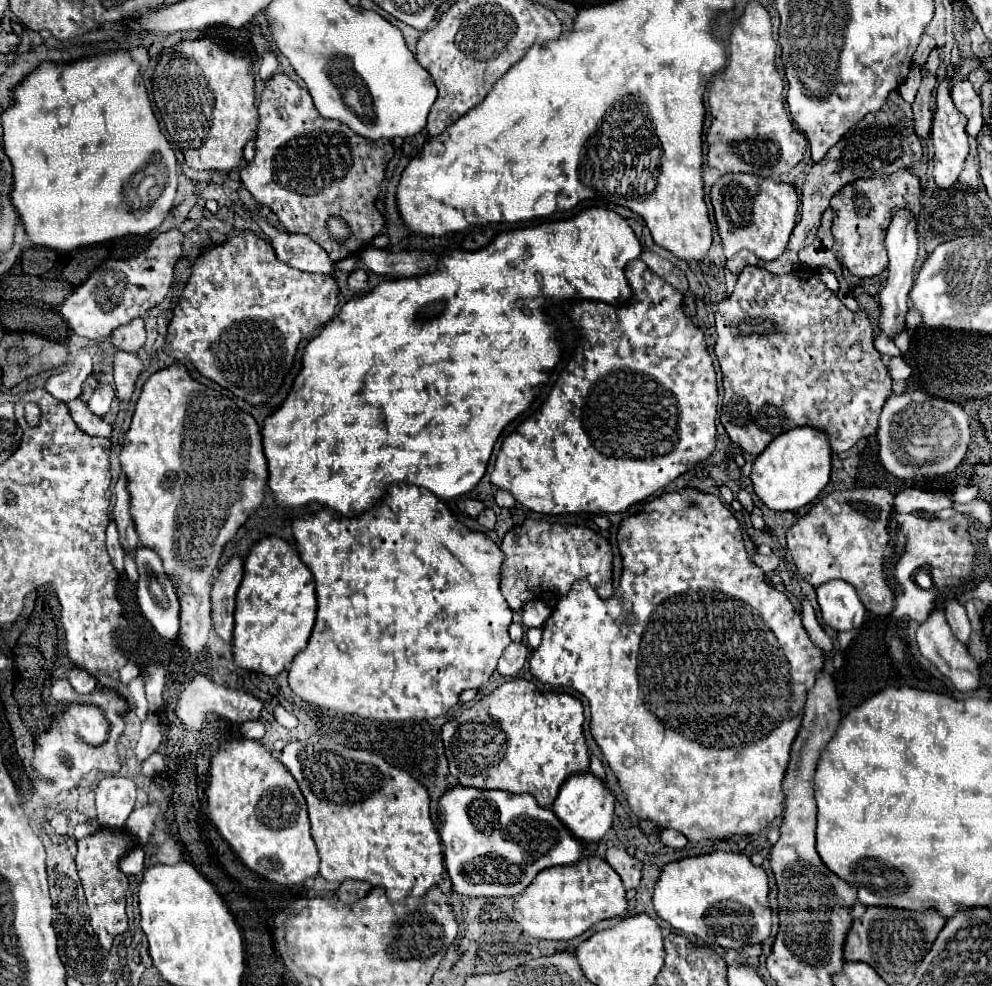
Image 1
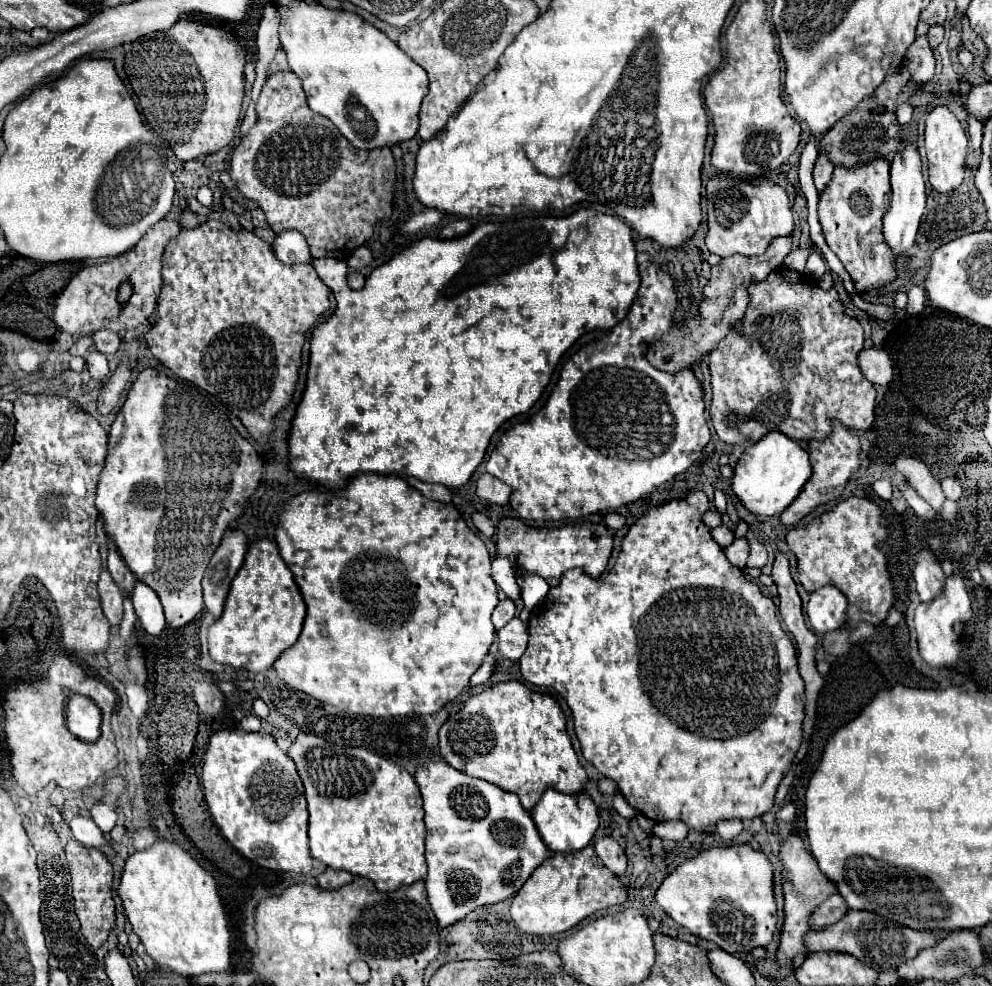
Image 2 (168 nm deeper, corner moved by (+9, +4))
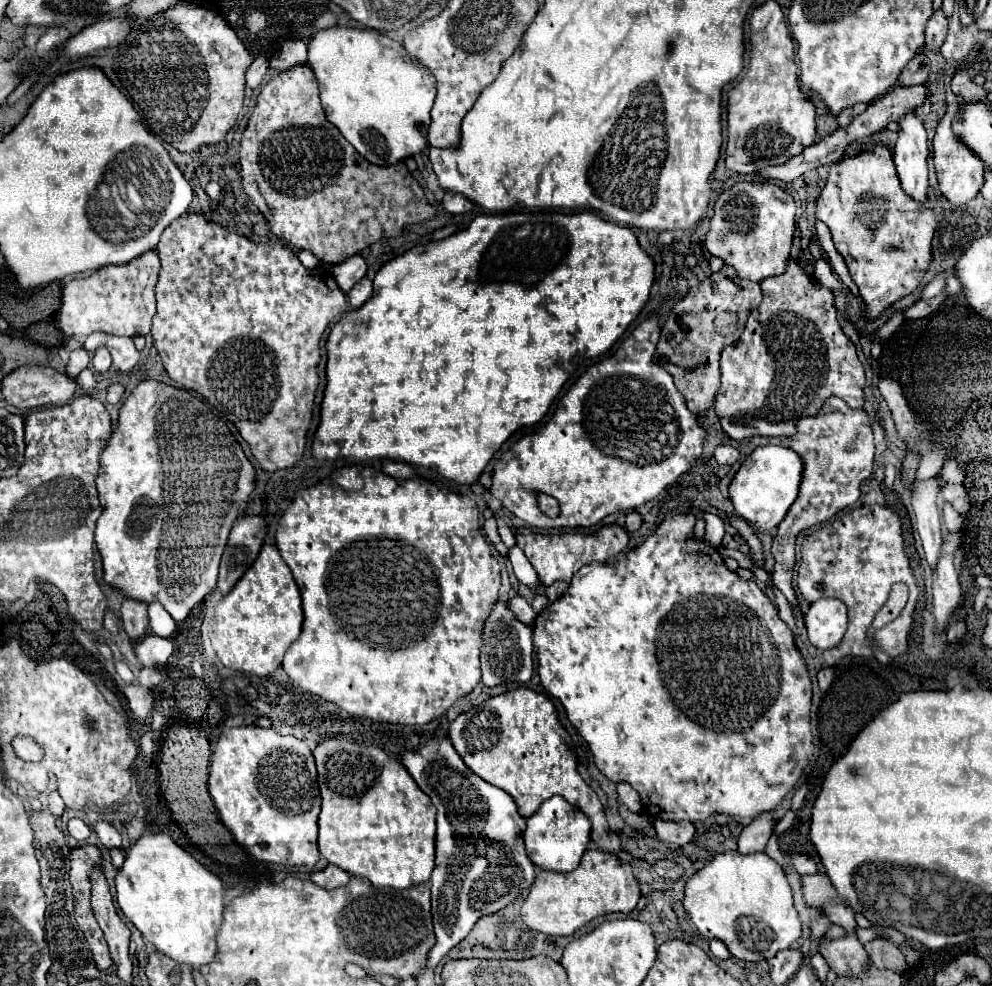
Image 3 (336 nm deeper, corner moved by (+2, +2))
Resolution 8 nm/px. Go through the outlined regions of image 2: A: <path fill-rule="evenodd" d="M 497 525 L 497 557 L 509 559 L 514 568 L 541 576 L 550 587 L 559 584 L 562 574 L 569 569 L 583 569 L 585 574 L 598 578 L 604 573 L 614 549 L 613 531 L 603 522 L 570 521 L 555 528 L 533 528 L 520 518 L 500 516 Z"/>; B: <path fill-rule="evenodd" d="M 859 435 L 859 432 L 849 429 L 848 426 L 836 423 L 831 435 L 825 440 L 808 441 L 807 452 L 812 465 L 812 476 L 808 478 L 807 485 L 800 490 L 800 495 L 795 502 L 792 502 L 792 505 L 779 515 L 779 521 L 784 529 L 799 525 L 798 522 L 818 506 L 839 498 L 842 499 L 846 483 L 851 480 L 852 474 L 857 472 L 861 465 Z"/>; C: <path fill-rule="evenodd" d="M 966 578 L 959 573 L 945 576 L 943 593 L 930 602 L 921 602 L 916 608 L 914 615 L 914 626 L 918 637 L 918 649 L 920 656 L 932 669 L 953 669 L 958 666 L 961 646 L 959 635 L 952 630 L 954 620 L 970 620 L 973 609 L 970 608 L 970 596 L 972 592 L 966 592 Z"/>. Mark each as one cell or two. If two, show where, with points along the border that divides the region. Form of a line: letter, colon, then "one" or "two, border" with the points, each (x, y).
A: one
B: one
C: one

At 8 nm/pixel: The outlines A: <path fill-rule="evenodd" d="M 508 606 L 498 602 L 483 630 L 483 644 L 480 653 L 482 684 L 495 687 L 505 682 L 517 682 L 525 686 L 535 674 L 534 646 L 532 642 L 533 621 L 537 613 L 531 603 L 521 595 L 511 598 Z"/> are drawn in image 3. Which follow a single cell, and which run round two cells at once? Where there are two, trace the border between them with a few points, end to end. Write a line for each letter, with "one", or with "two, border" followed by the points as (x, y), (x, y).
A: two, border (508, 606), (508, 609), (520, 621), (530, 626)

